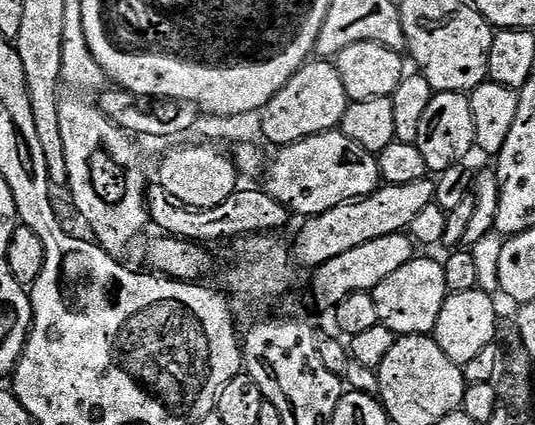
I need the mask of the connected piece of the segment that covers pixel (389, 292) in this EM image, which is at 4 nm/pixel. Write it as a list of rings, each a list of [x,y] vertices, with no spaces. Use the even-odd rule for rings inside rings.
[[[416,257],[410,259],[397,273],[389,273],[381,285],[374,289],[375,304],[377,305],[377,317],[380,324],[390,329],[396,337],[405,335],[426,335],[430,336],[437,325],[437,317],[441,317],[441,305],[445,305],[449,294],[445,285],[445,273],[443,272],[442,262],[435,259],[422,259]]]

